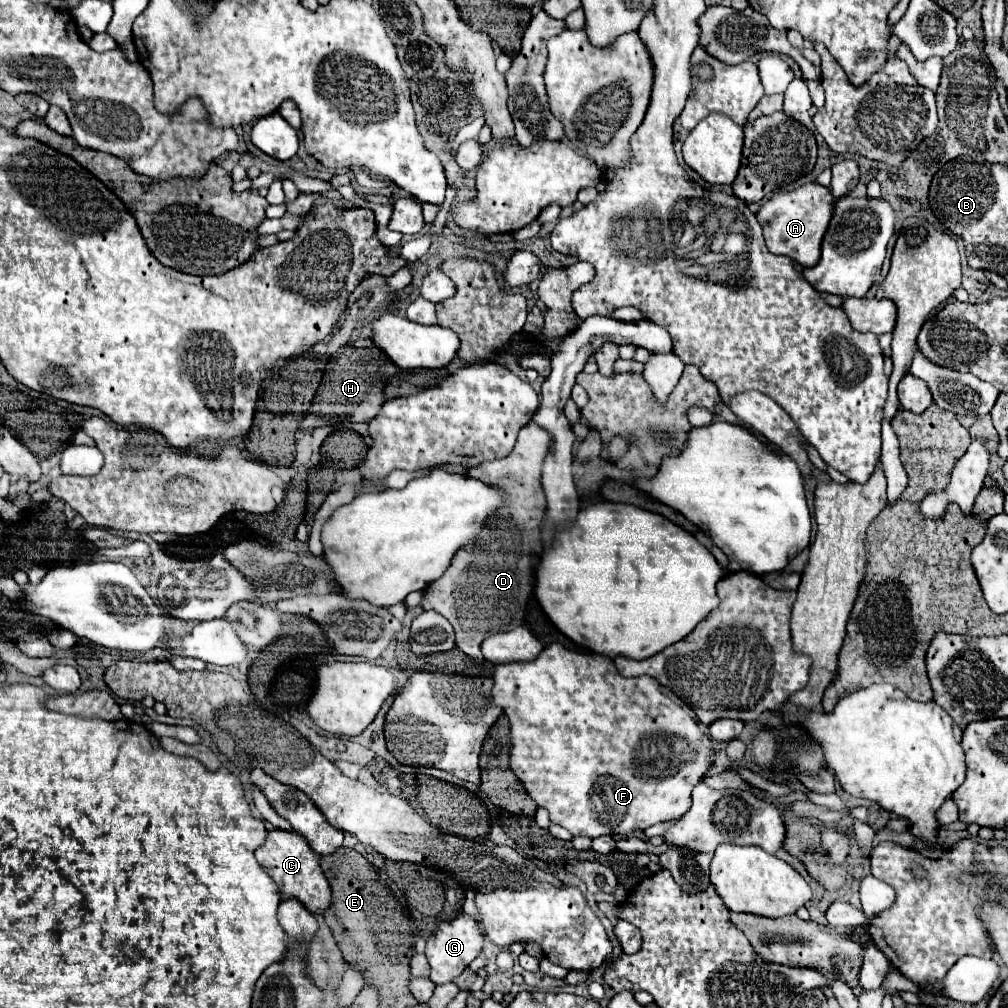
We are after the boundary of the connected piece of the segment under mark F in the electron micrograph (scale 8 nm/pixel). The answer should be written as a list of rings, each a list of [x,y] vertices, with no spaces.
[[[551,644],[531,662],[497,664],[493,682],[495,682],[493,684],[493,700],[497,706],[503,708],[503,712],[509,718],[509,724],[511,724],[511,770],[523,782],[529,796],[541,808],[545,808],[549,812],[553,824],[567,828],[573,836],[587,836],[587,838],[597,838],[603,834],[627,836],[627,834],[645,830],[657,822],[665,822],[665,820],[683,816],[691,808],[691,790],[703,778],[705,770],[713,764],[713,748],[711,748],[711,740],[707,738],[707,734],[701,732],[701,728],[693,716],[689,716],[681,706],[677,706],[671,698],[667,698],[659,690],[659,682],[655,678],[651,678],[651,676],[639,676],[639,678],[619,676],[613,660],[605,658],[601,654],[581,656],[581,652],[573,652],[573,650],[567,650],[565,646]]]

